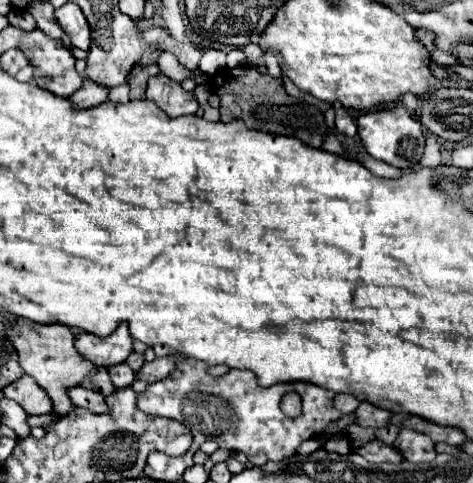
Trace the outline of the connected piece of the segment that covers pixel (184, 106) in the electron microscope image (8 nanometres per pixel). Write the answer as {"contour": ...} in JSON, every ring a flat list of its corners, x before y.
{"contour":[[163,74,149,78,147,98,153,100,159,108,163,108,171,118,195,114,199,108,197,100,193,98,193,92,185,92,177,82,167,80,167,76]]}

